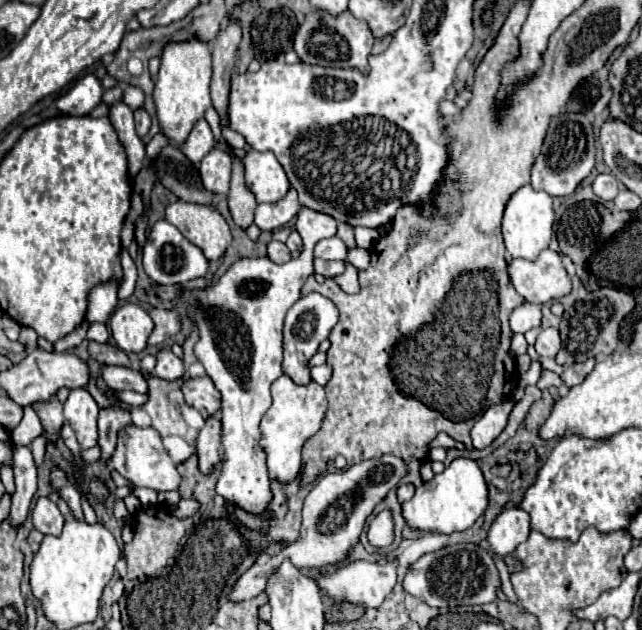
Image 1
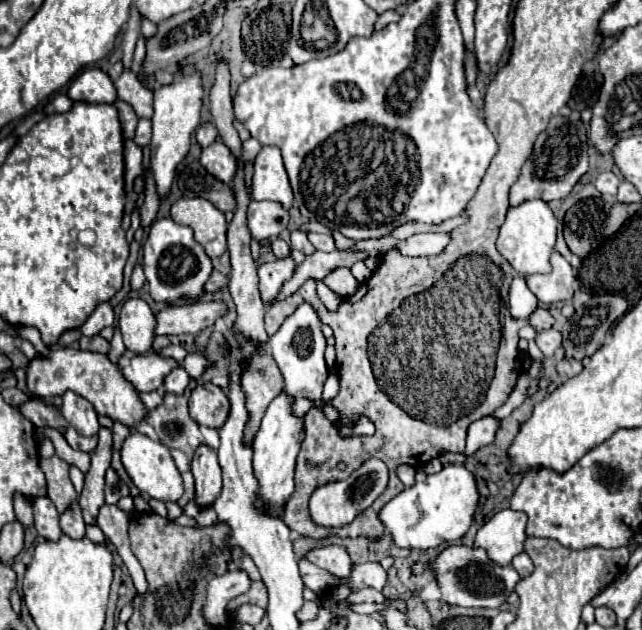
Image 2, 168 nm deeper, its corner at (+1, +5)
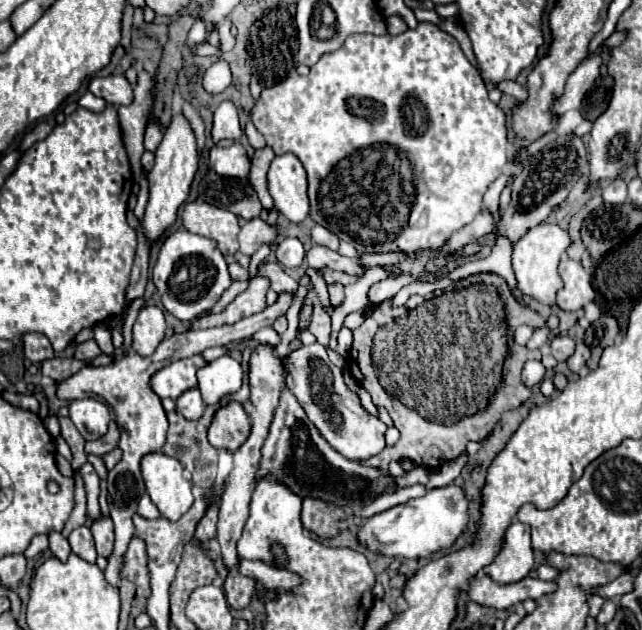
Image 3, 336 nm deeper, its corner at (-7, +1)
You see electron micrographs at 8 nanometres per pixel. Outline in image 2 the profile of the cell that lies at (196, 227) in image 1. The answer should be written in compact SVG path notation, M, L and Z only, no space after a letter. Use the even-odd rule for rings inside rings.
M181 197L171 205L171 219L181 225L189 225L195 231L195 241L211 259L221 257L227 251L225 215L209 201L201 197Z

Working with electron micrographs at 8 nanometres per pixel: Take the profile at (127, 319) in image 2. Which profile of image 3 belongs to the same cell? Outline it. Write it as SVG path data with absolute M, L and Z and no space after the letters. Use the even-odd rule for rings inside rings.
M145 305L133 325L133 349L139 355L151 355L165 337L165 317L155 305Z

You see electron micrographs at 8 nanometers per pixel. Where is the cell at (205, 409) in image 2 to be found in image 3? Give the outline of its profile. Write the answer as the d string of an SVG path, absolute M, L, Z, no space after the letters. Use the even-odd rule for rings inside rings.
M231 401L229 405L221 407L209 427L209 443L215 449L237 451L251 433L251 421L245 409Z

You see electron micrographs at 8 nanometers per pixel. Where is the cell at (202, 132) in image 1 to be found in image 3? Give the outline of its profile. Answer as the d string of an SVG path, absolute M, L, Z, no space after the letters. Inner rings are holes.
M221 101L219 107L215 109L215 121L213 121L213 141L221 139L233 139L237 141L243 135L241 125L239 125L239 113L233 101Z

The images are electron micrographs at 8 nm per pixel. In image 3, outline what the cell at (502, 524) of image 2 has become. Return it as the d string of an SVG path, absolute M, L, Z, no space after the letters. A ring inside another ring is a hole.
M513 523L505 533L505 545L495 561L483 571L499 585L509 585L525 579L533 569L533 549L529 543L529 527Z

